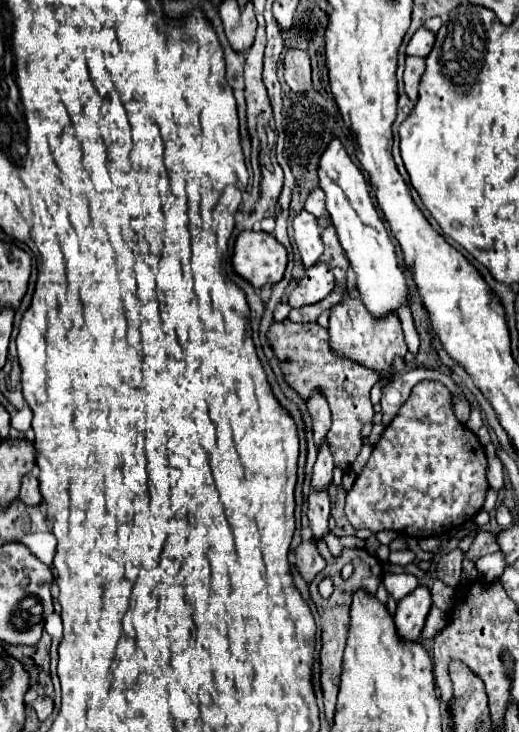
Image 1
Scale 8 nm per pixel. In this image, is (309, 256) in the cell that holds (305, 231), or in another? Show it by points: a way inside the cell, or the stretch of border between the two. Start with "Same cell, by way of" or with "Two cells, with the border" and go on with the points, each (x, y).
Same cell, by way of (307, 244)

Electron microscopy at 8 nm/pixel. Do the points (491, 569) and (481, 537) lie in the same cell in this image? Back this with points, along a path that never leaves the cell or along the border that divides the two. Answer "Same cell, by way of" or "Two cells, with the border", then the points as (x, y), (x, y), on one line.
Two cells, with the border (476, 564), (476, 562), (480, 558), (482, 558), (482, 556), (493, 554), (499, 551)

